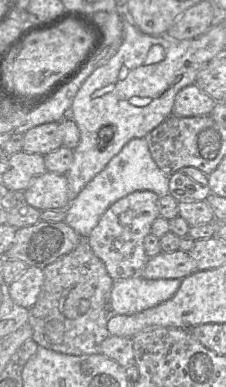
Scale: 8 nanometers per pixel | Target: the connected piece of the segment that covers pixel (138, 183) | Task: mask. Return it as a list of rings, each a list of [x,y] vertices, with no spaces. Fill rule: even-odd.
[[[144,137],[134,138],[126,143],[104,169],[80,191],[68,205],[64,222],[82,238],[87,238],[112,204],[130,193],[143,190],[152,191],[159,197],[169,193],[169,177],[153,160]]]

